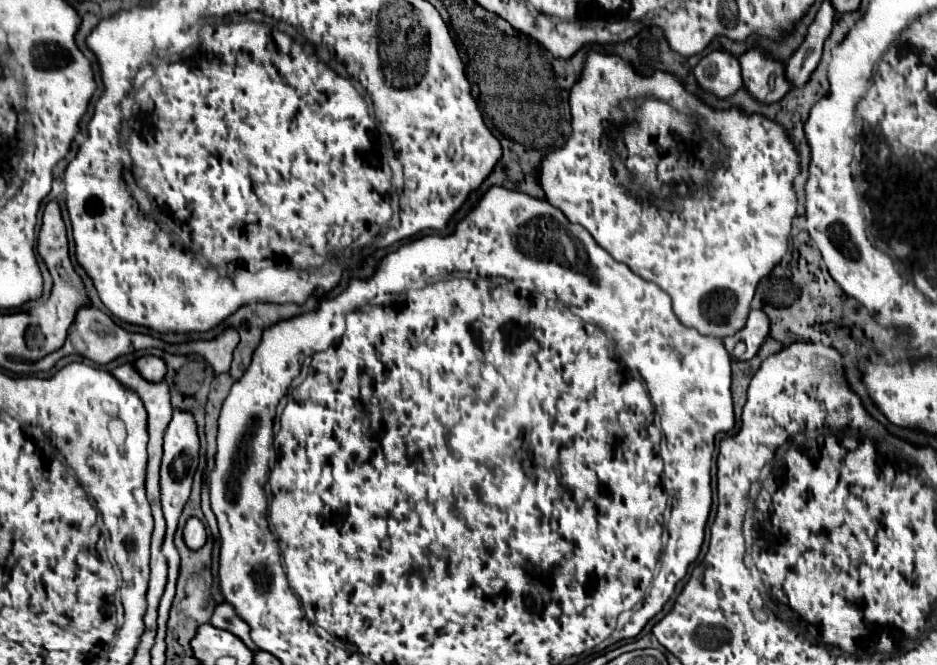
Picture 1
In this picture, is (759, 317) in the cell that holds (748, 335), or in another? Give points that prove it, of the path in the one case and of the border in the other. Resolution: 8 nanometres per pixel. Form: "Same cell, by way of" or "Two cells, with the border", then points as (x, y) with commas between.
Same cell, by way of (751, 326)

